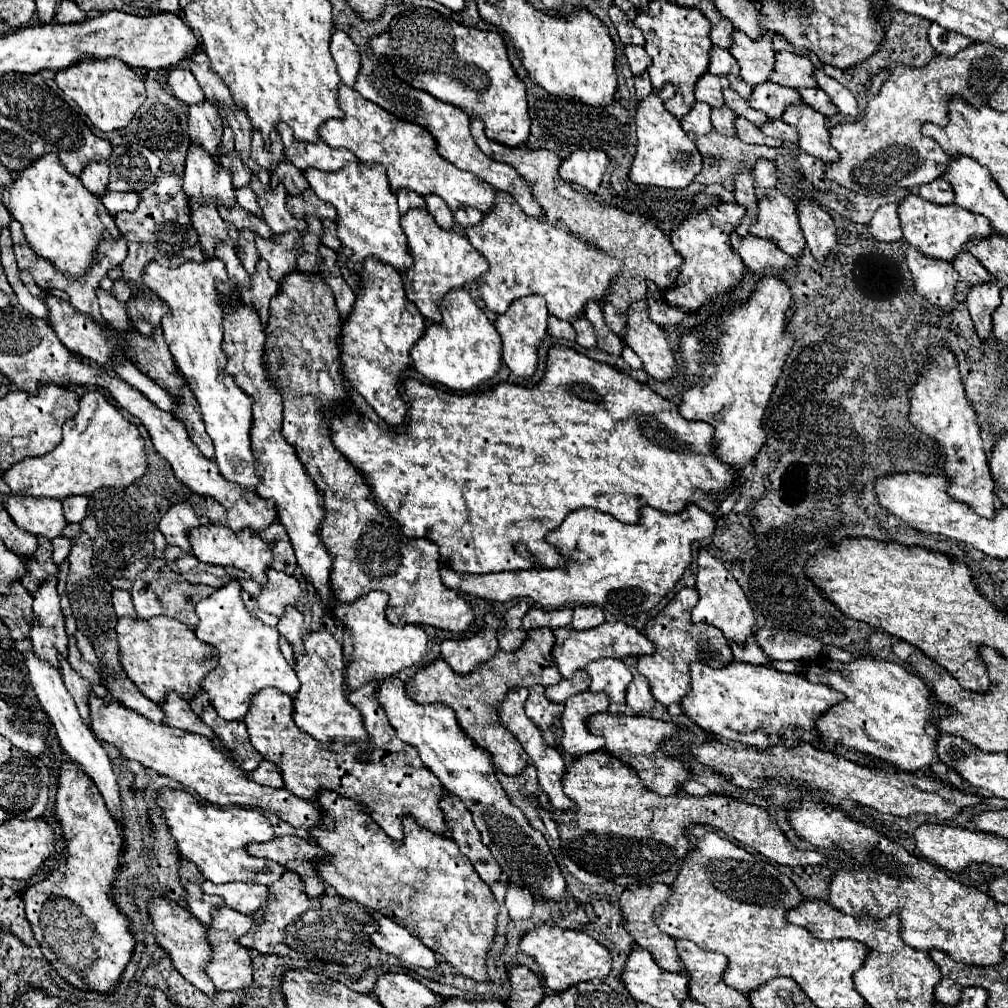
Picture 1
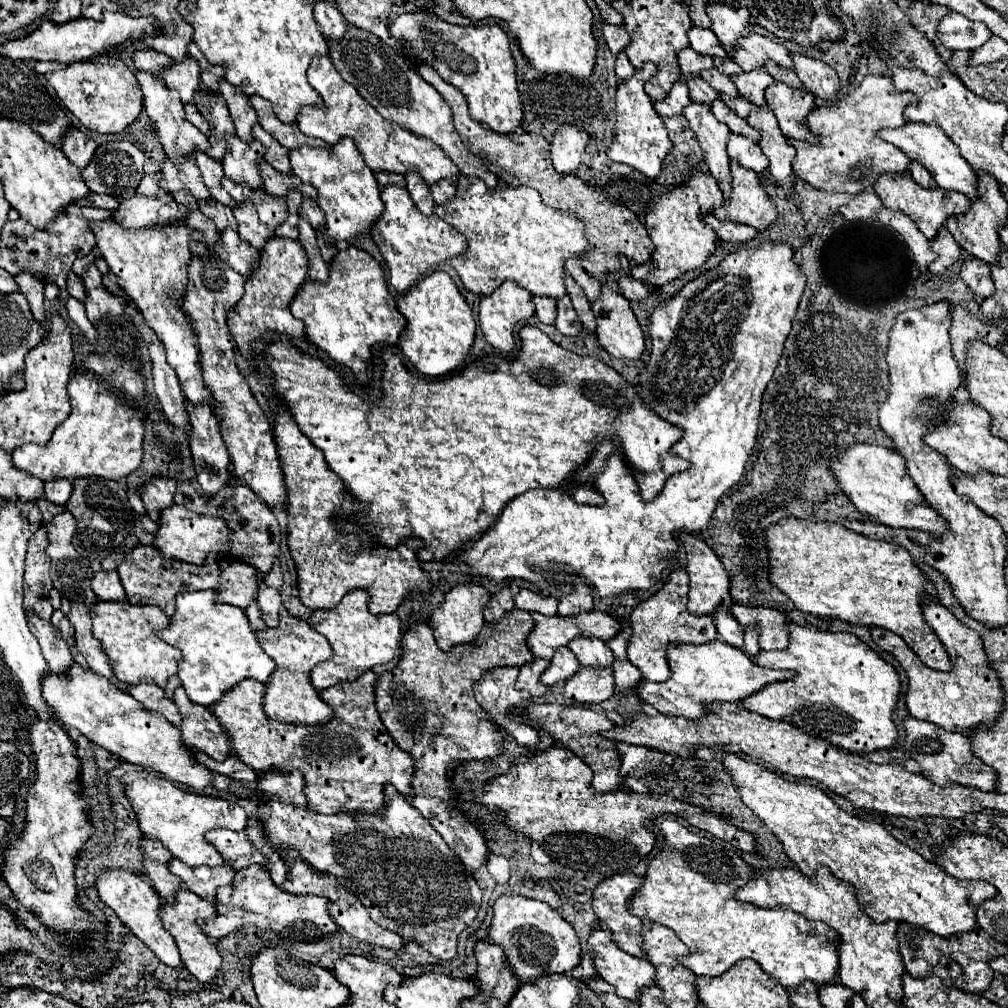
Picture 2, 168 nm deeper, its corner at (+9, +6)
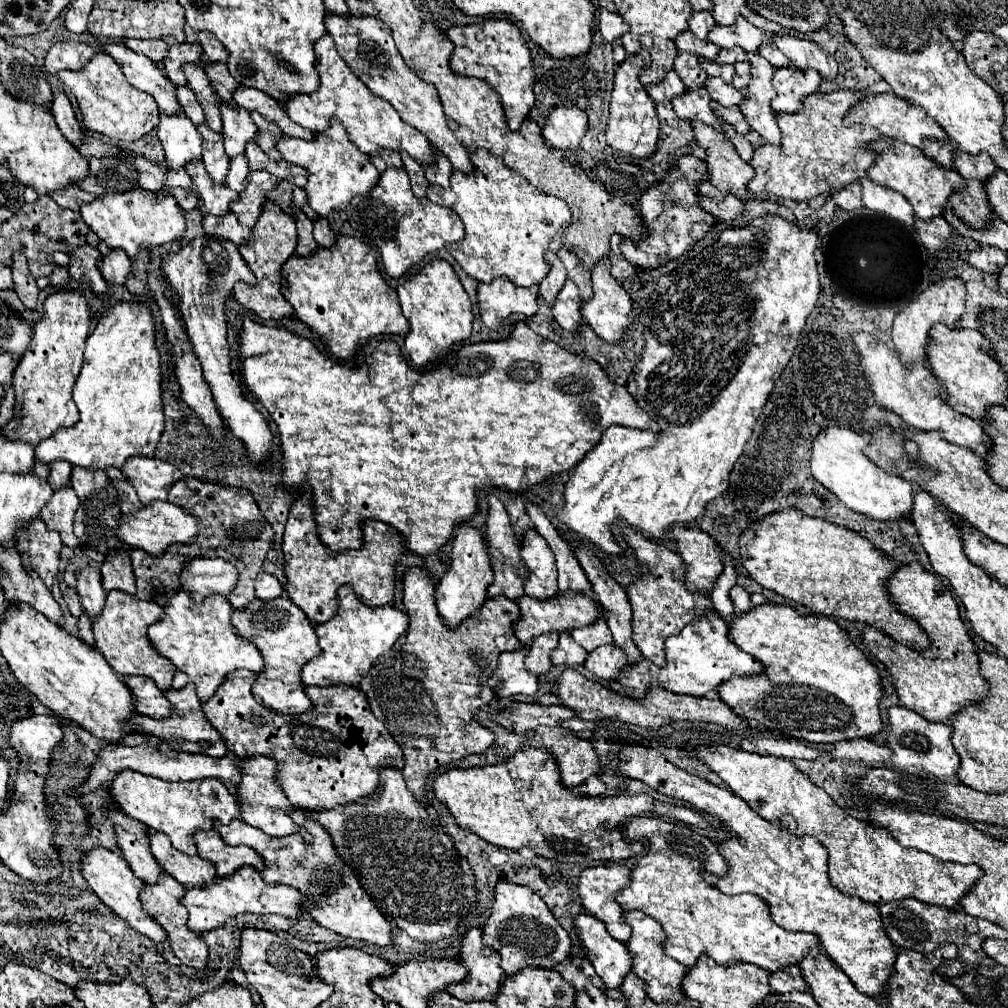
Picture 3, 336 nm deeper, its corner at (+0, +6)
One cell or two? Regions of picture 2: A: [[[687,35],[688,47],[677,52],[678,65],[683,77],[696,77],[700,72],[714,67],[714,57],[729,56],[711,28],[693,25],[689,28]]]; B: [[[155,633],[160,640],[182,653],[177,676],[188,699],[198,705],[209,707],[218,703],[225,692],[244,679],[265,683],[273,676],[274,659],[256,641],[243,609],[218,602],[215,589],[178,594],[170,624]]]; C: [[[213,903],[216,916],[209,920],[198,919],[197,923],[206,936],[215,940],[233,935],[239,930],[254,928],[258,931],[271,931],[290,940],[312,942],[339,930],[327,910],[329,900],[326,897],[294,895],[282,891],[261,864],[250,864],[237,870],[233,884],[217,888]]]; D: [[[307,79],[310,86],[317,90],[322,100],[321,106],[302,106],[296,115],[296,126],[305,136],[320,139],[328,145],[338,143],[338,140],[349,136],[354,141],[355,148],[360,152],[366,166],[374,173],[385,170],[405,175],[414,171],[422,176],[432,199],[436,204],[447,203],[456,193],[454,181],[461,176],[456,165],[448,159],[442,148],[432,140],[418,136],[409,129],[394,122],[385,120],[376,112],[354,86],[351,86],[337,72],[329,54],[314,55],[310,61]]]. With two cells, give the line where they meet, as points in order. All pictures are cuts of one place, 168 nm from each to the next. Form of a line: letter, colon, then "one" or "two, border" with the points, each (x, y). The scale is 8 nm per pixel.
A: two, border (688, 45), (696, 51), (704, 55), (710, 55), (713, 58)
B: one
C: one
D: two, border (453, 181), (450, 178), (440, 178), (429, 185)

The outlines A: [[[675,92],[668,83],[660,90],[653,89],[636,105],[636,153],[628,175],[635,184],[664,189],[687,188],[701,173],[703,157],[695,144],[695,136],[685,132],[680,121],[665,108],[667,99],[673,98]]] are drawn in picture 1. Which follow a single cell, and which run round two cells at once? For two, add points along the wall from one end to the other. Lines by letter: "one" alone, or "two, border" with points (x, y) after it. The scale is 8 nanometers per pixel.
A: one

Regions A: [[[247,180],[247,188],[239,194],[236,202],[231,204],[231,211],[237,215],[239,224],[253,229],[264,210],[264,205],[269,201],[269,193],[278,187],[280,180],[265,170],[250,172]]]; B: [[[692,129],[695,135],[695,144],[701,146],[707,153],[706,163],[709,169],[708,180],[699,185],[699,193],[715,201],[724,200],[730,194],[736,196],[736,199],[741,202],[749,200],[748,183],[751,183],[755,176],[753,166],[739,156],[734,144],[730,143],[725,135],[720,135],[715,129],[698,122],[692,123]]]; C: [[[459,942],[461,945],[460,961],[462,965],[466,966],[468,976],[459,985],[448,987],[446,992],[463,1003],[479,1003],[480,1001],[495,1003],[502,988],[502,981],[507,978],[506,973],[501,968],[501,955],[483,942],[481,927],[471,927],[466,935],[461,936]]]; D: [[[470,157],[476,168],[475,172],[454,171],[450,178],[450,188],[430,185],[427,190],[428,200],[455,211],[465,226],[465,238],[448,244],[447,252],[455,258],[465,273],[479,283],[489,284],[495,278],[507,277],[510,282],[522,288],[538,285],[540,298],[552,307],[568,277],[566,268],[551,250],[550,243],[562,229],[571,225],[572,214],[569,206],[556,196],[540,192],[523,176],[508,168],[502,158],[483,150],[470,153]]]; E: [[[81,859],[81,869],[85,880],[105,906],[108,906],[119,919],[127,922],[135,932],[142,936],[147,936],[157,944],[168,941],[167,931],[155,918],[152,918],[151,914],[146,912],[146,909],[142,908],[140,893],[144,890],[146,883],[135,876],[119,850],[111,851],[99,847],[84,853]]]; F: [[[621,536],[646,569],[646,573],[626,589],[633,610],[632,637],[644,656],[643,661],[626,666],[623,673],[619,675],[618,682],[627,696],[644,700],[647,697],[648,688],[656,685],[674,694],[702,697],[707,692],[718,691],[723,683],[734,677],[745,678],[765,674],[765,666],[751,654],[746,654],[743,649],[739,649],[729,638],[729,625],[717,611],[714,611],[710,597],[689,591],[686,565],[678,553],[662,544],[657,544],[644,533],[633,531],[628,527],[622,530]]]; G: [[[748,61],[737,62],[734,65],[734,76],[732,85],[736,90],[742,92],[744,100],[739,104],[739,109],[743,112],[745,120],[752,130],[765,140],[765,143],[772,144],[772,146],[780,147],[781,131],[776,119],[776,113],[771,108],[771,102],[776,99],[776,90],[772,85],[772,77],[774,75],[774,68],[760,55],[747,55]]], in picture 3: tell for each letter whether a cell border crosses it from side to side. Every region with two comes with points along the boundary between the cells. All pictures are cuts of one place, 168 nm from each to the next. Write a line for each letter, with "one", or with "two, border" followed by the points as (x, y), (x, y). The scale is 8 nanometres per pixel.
A: one
B: one
C: one
D: two, border (550, 250), (545, 255), (550, 268), (538, 285)
E: one
F: two, border (713, 611), (693, 618), (663, 643), (666, 660), (664, 666), (657, 666), (644, 659)
G: two, border (748, 60), (750, 63), (750, 78), (745, 97)

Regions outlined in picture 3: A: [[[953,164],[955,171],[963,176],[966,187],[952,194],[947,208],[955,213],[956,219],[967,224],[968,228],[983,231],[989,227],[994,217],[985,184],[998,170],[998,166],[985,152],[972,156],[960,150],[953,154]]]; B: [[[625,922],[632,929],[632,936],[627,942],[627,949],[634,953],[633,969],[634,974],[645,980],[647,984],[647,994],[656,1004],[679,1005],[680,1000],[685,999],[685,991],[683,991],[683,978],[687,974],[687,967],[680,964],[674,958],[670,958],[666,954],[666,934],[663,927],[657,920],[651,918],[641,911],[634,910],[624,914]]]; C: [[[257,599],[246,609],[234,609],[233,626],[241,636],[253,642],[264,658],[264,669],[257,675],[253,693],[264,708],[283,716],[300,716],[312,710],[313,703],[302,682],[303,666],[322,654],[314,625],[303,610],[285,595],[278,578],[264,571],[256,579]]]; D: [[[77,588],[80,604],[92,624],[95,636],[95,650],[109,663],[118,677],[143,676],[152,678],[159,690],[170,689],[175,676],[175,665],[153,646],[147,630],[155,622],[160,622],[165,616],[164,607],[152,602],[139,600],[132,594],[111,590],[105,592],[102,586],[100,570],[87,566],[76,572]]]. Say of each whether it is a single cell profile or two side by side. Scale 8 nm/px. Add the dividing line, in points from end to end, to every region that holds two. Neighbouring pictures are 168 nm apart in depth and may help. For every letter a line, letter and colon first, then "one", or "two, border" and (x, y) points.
A: one
B: one
C: two, border (284, 594), (272, 599), (257, 599)
D: two, border (107, 593), (104, 604), (93, 622)

